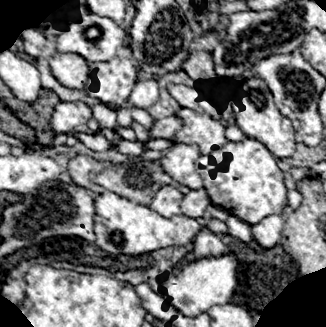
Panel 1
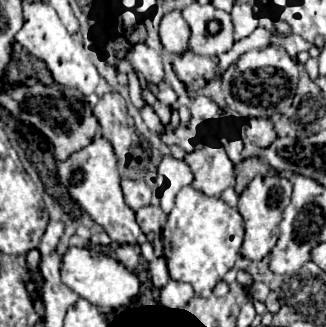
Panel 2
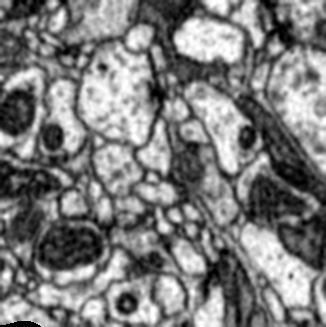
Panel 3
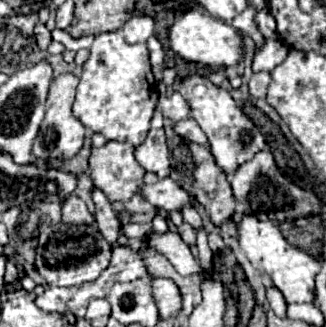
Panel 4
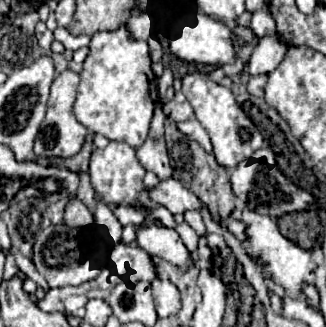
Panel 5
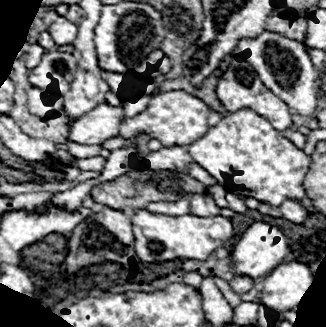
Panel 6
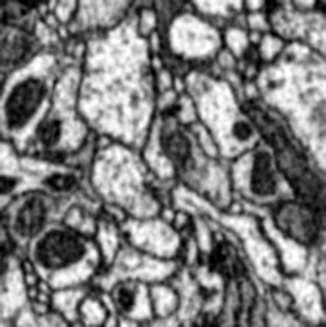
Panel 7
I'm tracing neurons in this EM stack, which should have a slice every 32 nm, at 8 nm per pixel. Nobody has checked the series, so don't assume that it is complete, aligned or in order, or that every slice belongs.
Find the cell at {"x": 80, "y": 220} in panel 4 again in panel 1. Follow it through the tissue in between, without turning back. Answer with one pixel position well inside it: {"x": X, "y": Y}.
{"x": 198, "y": 65}

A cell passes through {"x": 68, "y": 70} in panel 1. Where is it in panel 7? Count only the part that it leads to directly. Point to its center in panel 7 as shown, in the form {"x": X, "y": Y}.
{"x": 166, "y": 301}

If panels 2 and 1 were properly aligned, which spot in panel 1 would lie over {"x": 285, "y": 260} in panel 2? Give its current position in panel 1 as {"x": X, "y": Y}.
{"x": 310, "y": 133}

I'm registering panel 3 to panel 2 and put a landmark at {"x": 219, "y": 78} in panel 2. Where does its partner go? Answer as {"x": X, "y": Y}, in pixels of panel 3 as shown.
{"x": 115, "y": 253}

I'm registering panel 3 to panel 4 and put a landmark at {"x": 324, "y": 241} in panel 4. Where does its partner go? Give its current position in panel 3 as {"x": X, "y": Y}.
{"x": 321, "y": 243}

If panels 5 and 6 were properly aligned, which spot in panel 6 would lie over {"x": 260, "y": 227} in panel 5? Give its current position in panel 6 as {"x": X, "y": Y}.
{"x": 63, "y": 216}

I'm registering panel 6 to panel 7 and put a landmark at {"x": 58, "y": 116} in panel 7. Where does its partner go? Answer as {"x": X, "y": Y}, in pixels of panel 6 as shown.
{"x": 255, "y": 92}

